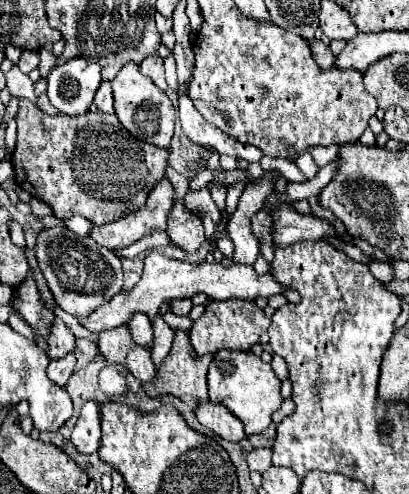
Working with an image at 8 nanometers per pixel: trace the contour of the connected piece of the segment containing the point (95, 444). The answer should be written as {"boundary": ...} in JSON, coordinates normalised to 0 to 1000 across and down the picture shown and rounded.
{"boundary":[[[215,812],[200,820],[196,844],[171,881],[176,901],[191,917],[235,917],[244,905],[244,820],[235,812]]]}

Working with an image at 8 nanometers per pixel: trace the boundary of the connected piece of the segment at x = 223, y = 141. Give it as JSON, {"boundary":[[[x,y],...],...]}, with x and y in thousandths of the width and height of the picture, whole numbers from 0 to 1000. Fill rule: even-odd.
{"boundary":[[[435,188],[435,241],[465,285],[474,285],[484,294],[518,294],[523,302],[533,302],[538,314],[548,310],[548,314],[562,314],[577,322],[601,322],[611,330],[631,326],[641,318],[631,298],[572,285],[567,277],[548,273],[533,257],[499,245],[494,233],[479,225],[474,209],[465,204],[465,196],[450,188]]]}

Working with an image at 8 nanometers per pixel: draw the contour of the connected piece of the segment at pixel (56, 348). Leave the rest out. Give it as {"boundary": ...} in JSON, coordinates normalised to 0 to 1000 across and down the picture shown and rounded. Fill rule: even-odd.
{"boundary":[[[147,646],[127,650],[122,682],[117,682],[117,723],[122,727],[147,727],[171,711],[181,711],[181,678],[176,678],[176,670]]]}

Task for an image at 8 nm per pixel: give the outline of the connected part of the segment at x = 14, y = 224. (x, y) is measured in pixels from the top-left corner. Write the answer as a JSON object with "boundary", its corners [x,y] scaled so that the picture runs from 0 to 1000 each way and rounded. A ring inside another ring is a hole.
{"boundary":[[[27,441],[24,476],[29,488],[39,496],[54,500],[56,504],[64,500],[64,488],[61,488],[56,464],[51,455],[34,441]]]}

